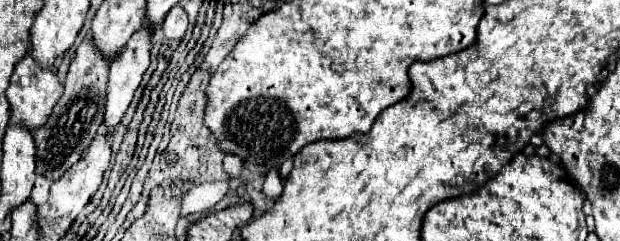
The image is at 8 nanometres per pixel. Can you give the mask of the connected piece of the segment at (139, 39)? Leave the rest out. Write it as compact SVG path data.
M142 27L140 31L136 31L128 43L122 47L122 51L116 53L116 59L112 59L112 65L110 65L110 81L108 81L108 99L106 99L106 113L104 113L104 125L106 125L106 131L114 131L114 127L122 121L136 89L140 87L140 81L142 81L142 75L144 71L148 69L150 65L150 51L152 51L152 45L154 45L154 31L152 27Z

